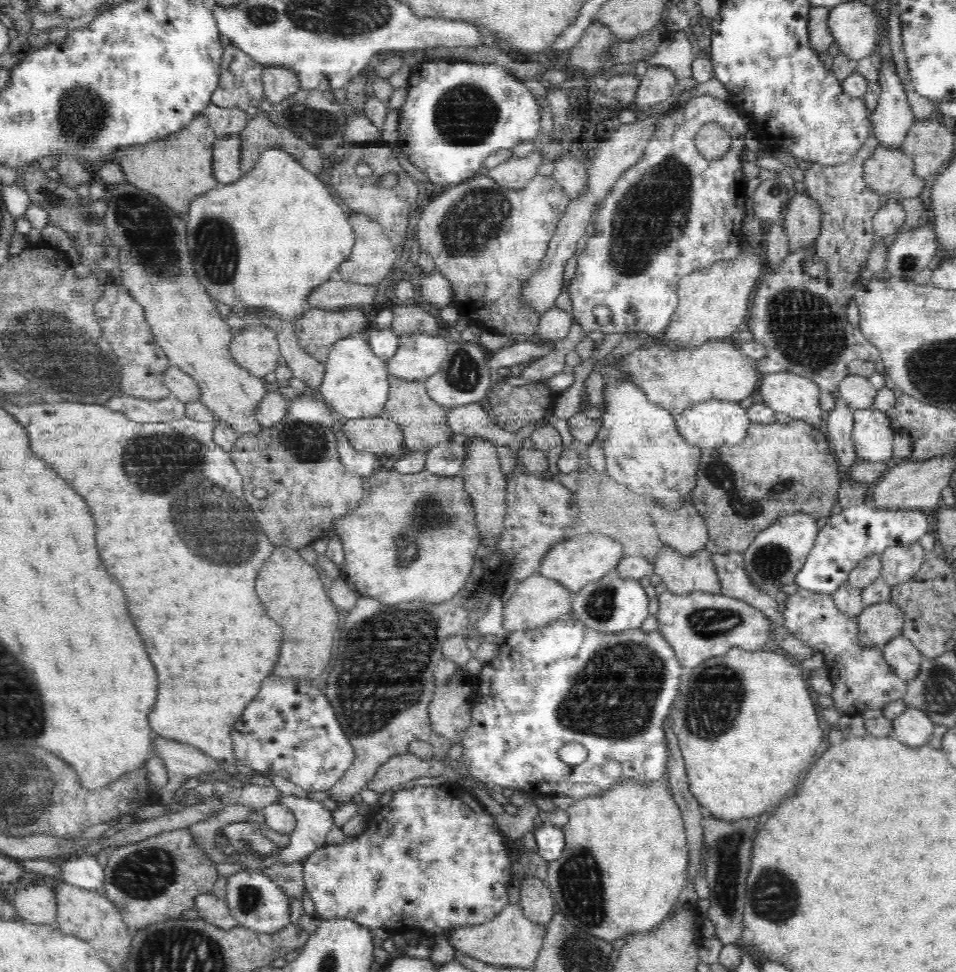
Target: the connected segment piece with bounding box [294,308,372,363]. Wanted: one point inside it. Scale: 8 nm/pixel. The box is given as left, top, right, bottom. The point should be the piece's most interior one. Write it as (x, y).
(317, 329)

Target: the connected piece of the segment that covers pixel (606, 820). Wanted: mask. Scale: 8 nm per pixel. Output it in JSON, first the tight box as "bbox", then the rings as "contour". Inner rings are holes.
{"bbox":[548,776,689,942],"contour":[[[666,776],[662,780],[650,782],[650,784],[642,784],[640,782],[624,782],[614,784],[602,795],[594,798],[575,799],[569,805],[565,806],[565,811],[568,813],[569,819],[566,824],[561,826],[564,833],[565,845],[562,854],[558,859],[548,862],[548,885],[551,890],[551,895],[555,900],[555,908],[561,912],[566,920],[573,924],[576,928],[586,931],[592,936],[601,938],[608,942],[623,937],[624,935],[634,933],[643,933],[651,931],[660,924],[673,909],[677,903],[678,897],[685,886],[689,883],[688,880],[688,843],[685,835],[685,826],[683,823],[682,813],[678,805],[672,799],[670,793],[670,785]]]}

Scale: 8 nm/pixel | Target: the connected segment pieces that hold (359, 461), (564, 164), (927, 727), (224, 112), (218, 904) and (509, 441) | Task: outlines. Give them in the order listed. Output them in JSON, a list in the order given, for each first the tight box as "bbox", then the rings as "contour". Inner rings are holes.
[{"bbox":[335,430,383,478],"contour":[[[341,430],[335,433],[335,435],[338,436],[338,450],[342,464],[348,471],[365,478],[382,468],[383,460],[379,456],[357,451],[350,444],[350,441],[345,438]]]},{"bbox":[553,152,588,201],"contour":[[[567,152],[553,163],[555,165],[553,178],[560,182],[566,193],[570,194],[572,201],[580,199],[585,194],[588,185],[588,171],[584,168],[584,164]]]},{"bbox":[892,707,934,746],"contour":[[[906,707],[892,720],[895,739],[908,746],[924,746],[933,735],[934,722],[926,713],[914,707]]]},{"bbox":[200,102,249,139],"contour":[[[212,102],[200,115],[209,121],[210,129],[217,139],[239,134],[249,122],[245,110],[236,107],[224,108]]]},{"bbox":[194,892,237,929],"contour":[[[212,892],[196,896],[194,909],[196,909],[196,914],[200,919],[218,928],[233,929],[237,926],[237,922],[232,918],[228,905],[225,901],[212,895]]]},{"bbox":[447,402,537,452],"contour":[[[484,402],[460,405],[449,409],[447,415],[449,430],[453,434],[464,434],[464,436],[478,437],[494,442],[497,447],[504,446],[518,452],[525,438],[537,429],[535,424],[528,424],[520,428],[518,432],[508,432],[499,426],[489,410],[485,408]]]}]

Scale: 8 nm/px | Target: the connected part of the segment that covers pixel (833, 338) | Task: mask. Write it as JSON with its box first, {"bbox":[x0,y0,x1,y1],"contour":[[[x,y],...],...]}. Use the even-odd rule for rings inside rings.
{"bbox":[745,135,928,471],"contour":[[[871,135],[857,155],[845,164],[823,166],[813,163],[805,171],[803,182],[806,194],[816,201],[821,212],[819,236],[812,251],[806,249],[790,253],[776,272],[769,270],[759,280],[749,319],[745,323],[745,328],[752,332],[753,340],[766,349],[766,356],[755,362],[763,375],[788,369],[810,377],[816,381],[821,392],[829,392],[836,399],[833,411],[825,413],[826,428],[830,447],[843,471],[856,466],[857,454],[852,441],[854,410],[841,400],[839,382],[850,374],[849,366],[854,361],[874,363],[881,359],[880,351],[864,338],[859,327],[854,328],[848,323],[846,308],[859,288],[879,278],[867,268],[870,250],[874,246],[889,247],[896,238],[896,233],[885,237],[876,235],[873,218],[891,200],[900,203],[905,208],[906,218],[899,234],[921,226],[920,218],[923,222],[928,213],[922,204],[924,198],[920,196],[904,199],[896,193],[882,195],[866,185],[864,164],[879,147],[878,140]],[[810,252],[824,261],[826,274],[814,277],[805,272],[805,261]]]}

